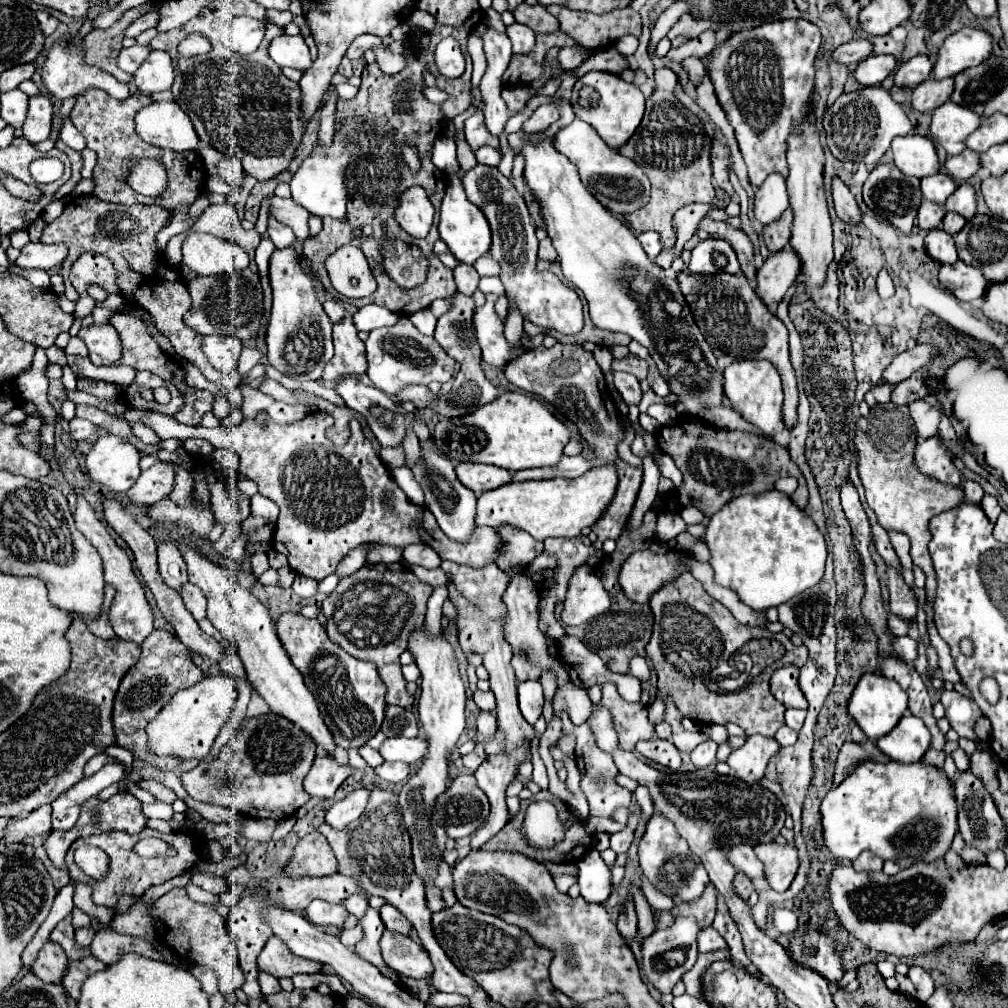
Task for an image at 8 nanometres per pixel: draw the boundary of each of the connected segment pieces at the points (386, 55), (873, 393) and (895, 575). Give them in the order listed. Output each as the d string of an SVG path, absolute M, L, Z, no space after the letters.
M378 45L372 49L378 57L378 65L384 73L400 73L406 65L408 65L408 59L404 55L392 55L386 45Z
M880 383L880 385L872 387L872 389L864 395L864 399L866 399L866 403L868 403L870 407L874 407L874 405L878 405L878 403L886 403L886 401L890 401L892 389L894 389L894 387L888 385L888 383Z
M886 567L886 575L890 589L890 613L904 619L914 619L918 613L918 599L912 587L906 585L904 577L894 567Z

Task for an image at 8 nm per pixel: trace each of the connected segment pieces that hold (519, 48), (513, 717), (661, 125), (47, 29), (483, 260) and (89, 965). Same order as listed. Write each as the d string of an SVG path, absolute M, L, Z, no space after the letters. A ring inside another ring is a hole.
M514 23L506 29L506 35L510 37L512 41L512 49L514 53L530 53L532 47L534 47L534 31L528 29L526 25L520 25L520 23Z
M442 561L442 569L446 571L450 585L450 601L456 605L458 611L458 639L464 653L476 653L482 655L484 667L490 675L490 691L496 695L496 715L498 715L498 727L506 733L506 749L504 753L510 753L512 749L520 747L526 739L534 737L534 727L524 721L520 709L518 709L518 697L516 697L516 675L512 673L512 647L508 641L504 641L504 603L502 593L508 585L508 575L498 569L498 565L484 565L484 569L468 569L468 565L456 565L450 561Z
M662 67L656 69L656 91L646 101L646 113L636 129L636 133L628 139L626 145L618 149L624 157L630 157L638 165L642 165L644 173L652 183L652 195L644 209L630 213L626 221L634 231L656 231L662 237L662 249L668 251L674 247L674 231L672 231L672 215L688 205L688 203L712 203L714 187L712 187L712 167L710 167L710 145L712 139L706 133L700 119L690 113L676 97L674 87L678 77L674 71ZM694 115L694 119L688 119Z
M38 11L36 13L36 19L38 19L38 23L40 23L40 29L42 29L42 33L48 37L48 35L52 35L54 31L56 31L56 27L58 27L58 19L56 17L52 17L52 15L48 15L46 11Z
M490 255L480 257L480 261L476 261L476 263L474 263L474 269L476 269L476 271L478 271L478 275L482 275L482 277L498 275L498 273L500 273L500 265L498 265Z
M84 957L80 961L70 961L68 971L62 979L62 987L68 991L70 997L74 997L78 1001L80 999L80 985L86 981L86 977L102 971L104 967L106 965L102 961L98 961L96 957Z

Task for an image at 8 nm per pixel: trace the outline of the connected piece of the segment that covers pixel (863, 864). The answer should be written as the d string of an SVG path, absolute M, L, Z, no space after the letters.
M864 851L856 861L852 861L856 871L880 871L882 863L884 861L880 857L876 857L874 853L870 853L870 851Z

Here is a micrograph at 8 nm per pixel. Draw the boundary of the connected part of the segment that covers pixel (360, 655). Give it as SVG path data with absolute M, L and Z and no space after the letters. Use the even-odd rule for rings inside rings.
M366 563L364 567L360 567L356 573L352 573L350 577L344 577L340 579L338 587L324 599L322 603L322 613L326 615L328 619L328 625L326 625L326 633L328 637L338 643L344 651L348 651L352 657L356 659L362 659L362 661L374 661L378 665L378 671L380 671L380 677L386 681L386 687L388 687L388 695L386 695L386 701L390 705L400 705L400 707L406 707L406 705L412 705L414 703L414 695L408 693L406 689L406 679L402 673L396 673L400 669L400 653L404 653L408 649L408 635L414 627L420 627L424 623L424 613L426 613L426 601L428 601L428 593L432 591L432 587L428 583L422 583L406 565L402 563L394 563L392 567L388 565L370 565ZM396 607L414 607L406 627L400 631L398 639L396 639Z

